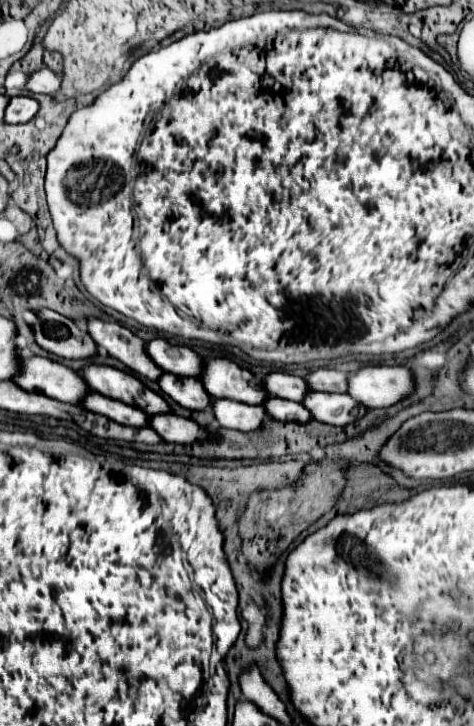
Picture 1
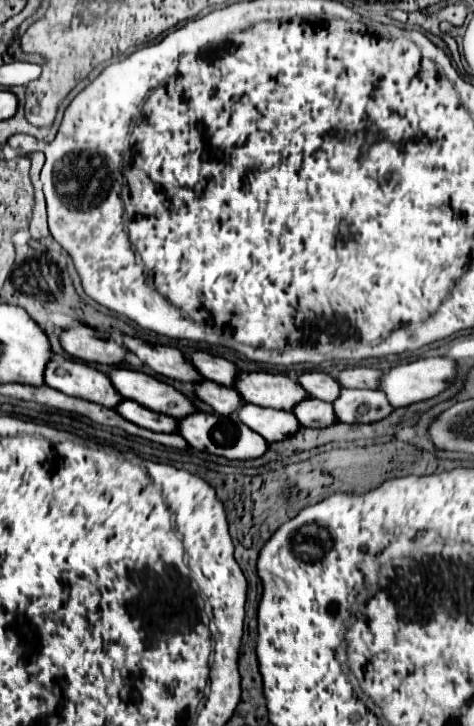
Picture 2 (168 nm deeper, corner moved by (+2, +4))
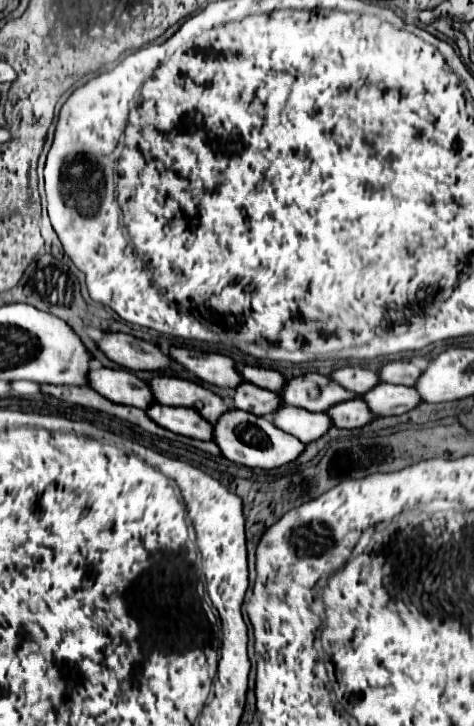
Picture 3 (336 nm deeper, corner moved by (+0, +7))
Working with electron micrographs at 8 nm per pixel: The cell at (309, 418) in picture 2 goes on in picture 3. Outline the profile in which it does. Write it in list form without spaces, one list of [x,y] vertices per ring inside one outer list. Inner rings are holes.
[[[361,398],[335,404],[327,410],[327,414],[333,418],[337,428],[361,428],[375,420],[375,414],[367,410],[367,402],[363,402]]]

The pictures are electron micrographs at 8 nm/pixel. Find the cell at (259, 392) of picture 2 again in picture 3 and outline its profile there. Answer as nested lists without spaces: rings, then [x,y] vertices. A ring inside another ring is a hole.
[[[313,372],[289,378],[281,396],[285,404],[299,406],[309,412],[327,412],[335,402],[361,398],[359,394],[351,394],[351,390],[343,390],[343,386],[335,384],[329,376]]]

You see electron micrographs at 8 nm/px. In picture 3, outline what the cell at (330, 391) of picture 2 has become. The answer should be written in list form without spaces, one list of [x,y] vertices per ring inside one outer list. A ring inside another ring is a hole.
[[[347,366],[347,368],[335,370],[331,374],[331,378],[335,382],[339,382],[343,388],[357,392],[357,394],[365,394],[367,390],[371,390],[379,384],[379,372],[367,370],[361,366]]]

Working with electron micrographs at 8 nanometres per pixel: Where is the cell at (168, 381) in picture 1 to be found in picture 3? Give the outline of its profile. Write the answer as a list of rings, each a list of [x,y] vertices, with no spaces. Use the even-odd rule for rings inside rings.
[[[249,382],[235,388],[233,406],[257,416],[273,414],[283,402],[279,402],[279,394],[271,390],[259,390],[259,386],[251,386]]]

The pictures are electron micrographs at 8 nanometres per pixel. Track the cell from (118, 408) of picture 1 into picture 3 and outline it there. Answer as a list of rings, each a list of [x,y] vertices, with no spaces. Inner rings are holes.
[[[153,404],[147,414],[163,428],[175,432],[175,434],[183,434],[195,440],[213,440],[213,430],[211,424],[203,418],[199,418],[199,414],[195,414],[195,410],[187,410],[187,408],[169,408],[169,406],[159,406]]]

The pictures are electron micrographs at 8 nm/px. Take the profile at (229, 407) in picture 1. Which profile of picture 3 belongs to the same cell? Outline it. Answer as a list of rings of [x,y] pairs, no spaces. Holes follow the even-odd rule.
[[[281,406],[275,412],[273,422],[277,428],[293,434],[305,444],[319,440],[331,428],[331,418],[327,418],[325,412],[317,414],[317,412],[309,412],[295,406]]]

